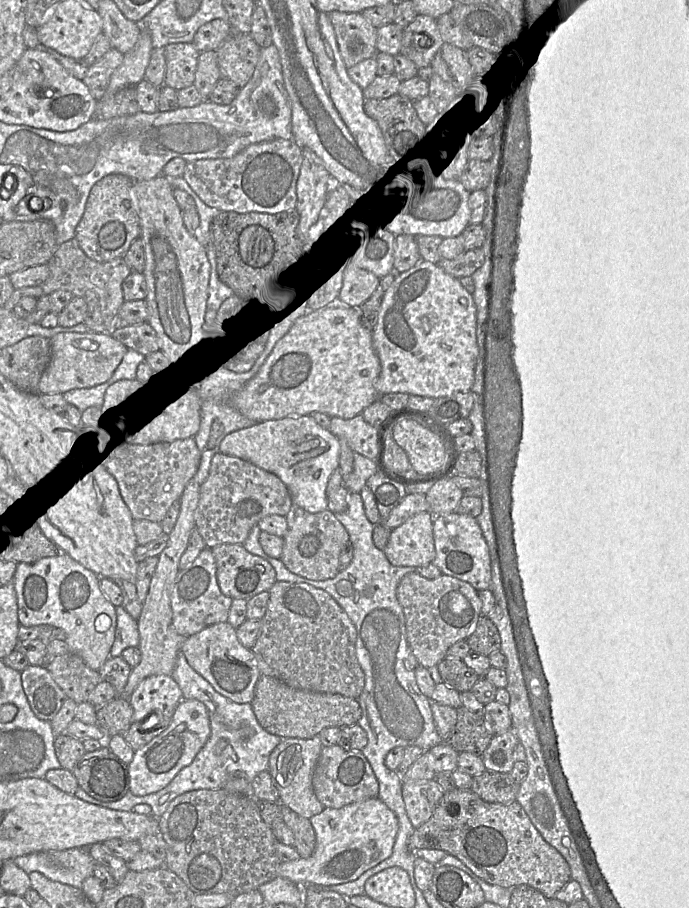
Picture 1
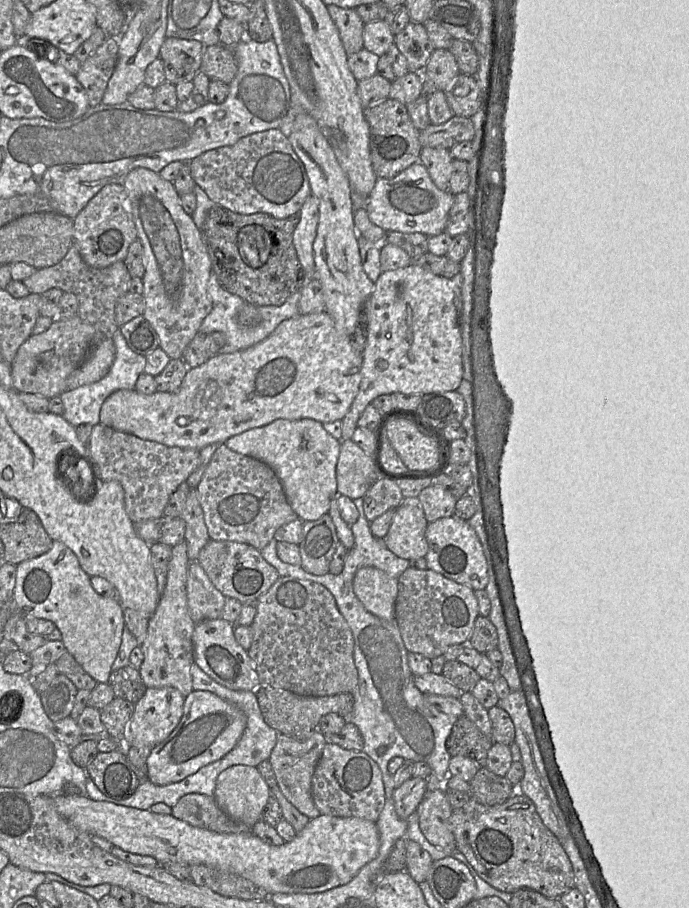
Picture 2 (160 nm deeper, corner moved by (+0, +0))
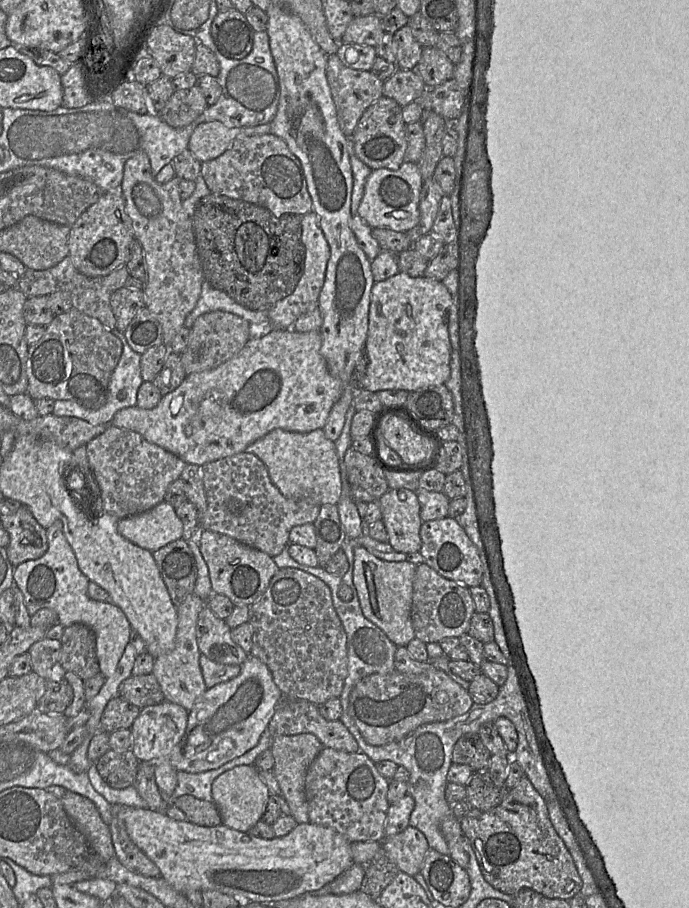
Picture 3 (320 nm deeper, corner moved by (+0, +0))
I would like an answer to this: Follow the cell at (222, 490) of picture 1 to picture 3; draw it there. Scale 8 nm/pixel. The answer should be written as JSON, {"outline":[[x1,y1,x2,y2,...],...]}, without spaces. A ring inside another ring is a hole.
{"outline":[[241,452,201,466,207,508,200,518,200,530,207,530,234,538,238,542,262,551,270,557,279,555,289,543,291,529,298,525,313,524,321,505,309,500,291,500,281,494,272,483,266,465,255,455]]}

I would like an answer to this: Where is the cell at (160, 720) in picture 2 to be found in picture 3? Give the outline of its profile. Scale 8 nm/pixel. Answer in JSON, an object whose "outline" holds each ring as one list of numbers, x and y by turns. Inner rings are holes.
{"outline":[[165,700,160,704,142,708,130,728,130,749,140,762,156,759,157,767,154,772,155,782,160,790,160,793,167,802,168,798,174,792,178,782,178,771,171,765,169,755,174,746,180,741,185,733,188,715,189,711,187,711,184,707]]}

